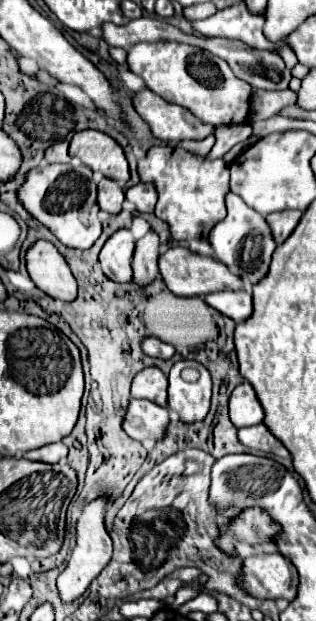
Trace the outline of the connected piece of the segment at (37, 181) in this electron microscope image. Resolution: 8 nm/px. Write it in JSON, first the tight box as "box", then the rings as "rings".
{"box":[16,164,102,250],"rings":[[[48,164],[48,166],[32,168],[32,170],[28,170],[26,182],[18,188],[16,196],[22,202],[22,206],[26,208],[26,212],[32,218],[38,218],[40,224],[44,224],[68,248],[86,250],[102,234],[102,224],[98,220],[100,208],[96,204],[96,182],[92,180],[92,170],[88,166],[84,166],[84,164],[76,164],[76,166],[74,164]]]}

